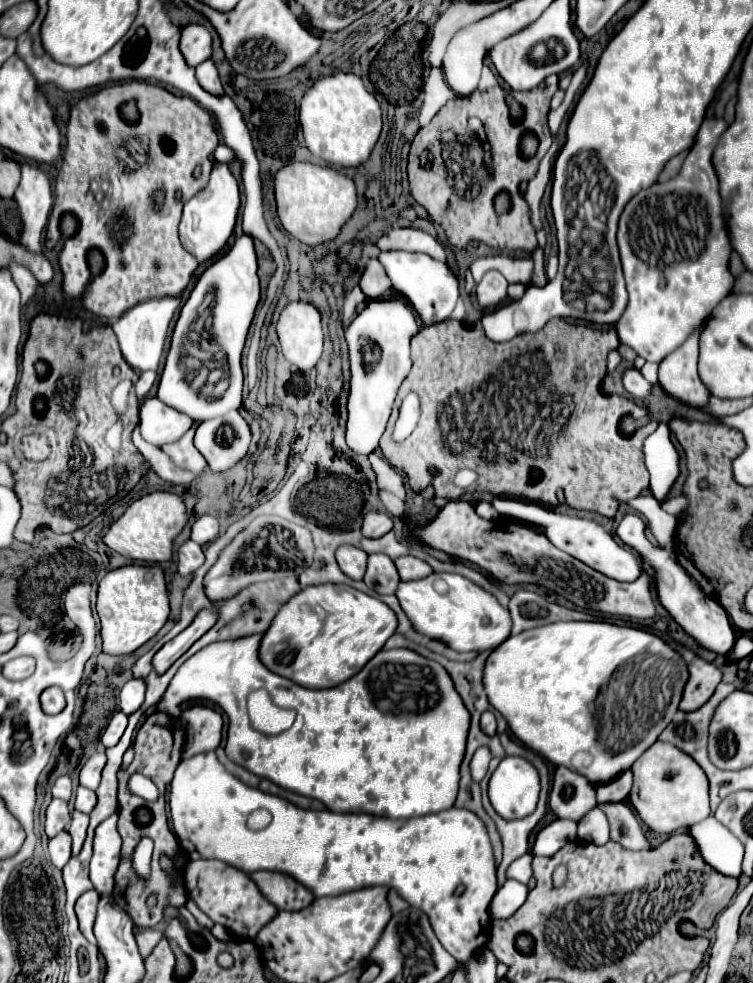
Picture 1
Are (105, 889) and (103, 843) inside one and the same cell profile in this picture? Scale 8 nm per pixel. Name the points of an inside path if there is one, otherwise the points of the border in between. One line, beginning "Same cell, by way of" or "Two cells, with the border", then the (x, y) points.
Same cell, by way of (101, 887), (104, 870)

